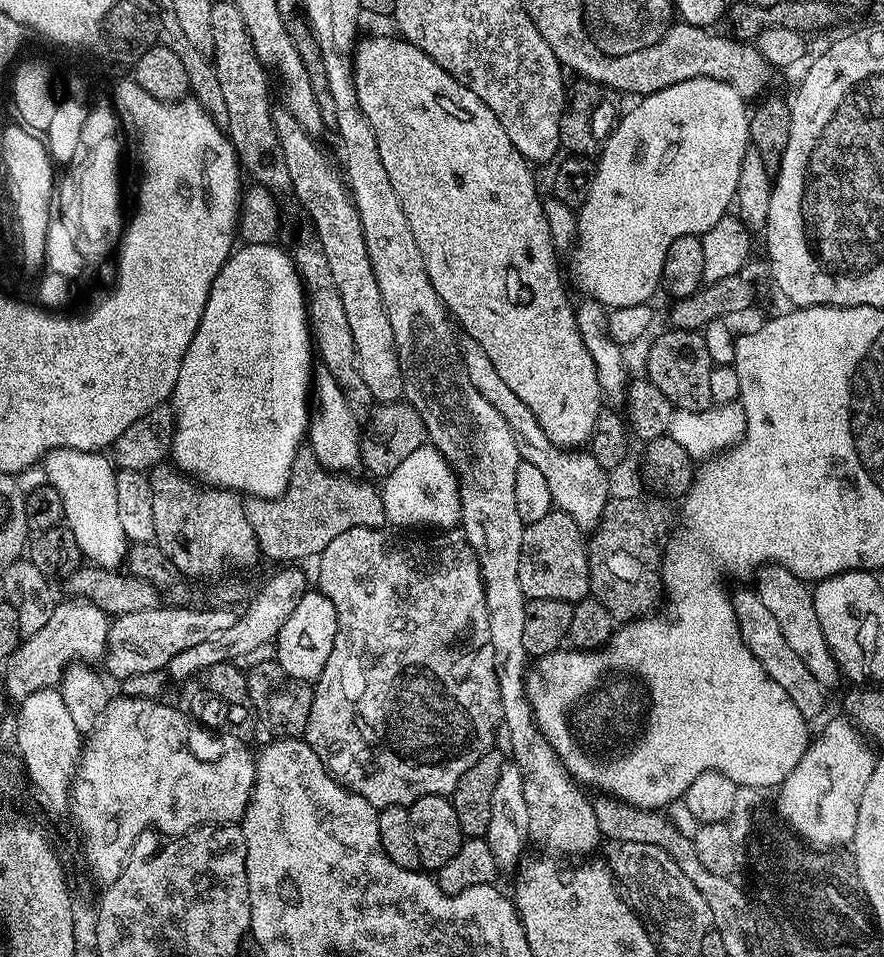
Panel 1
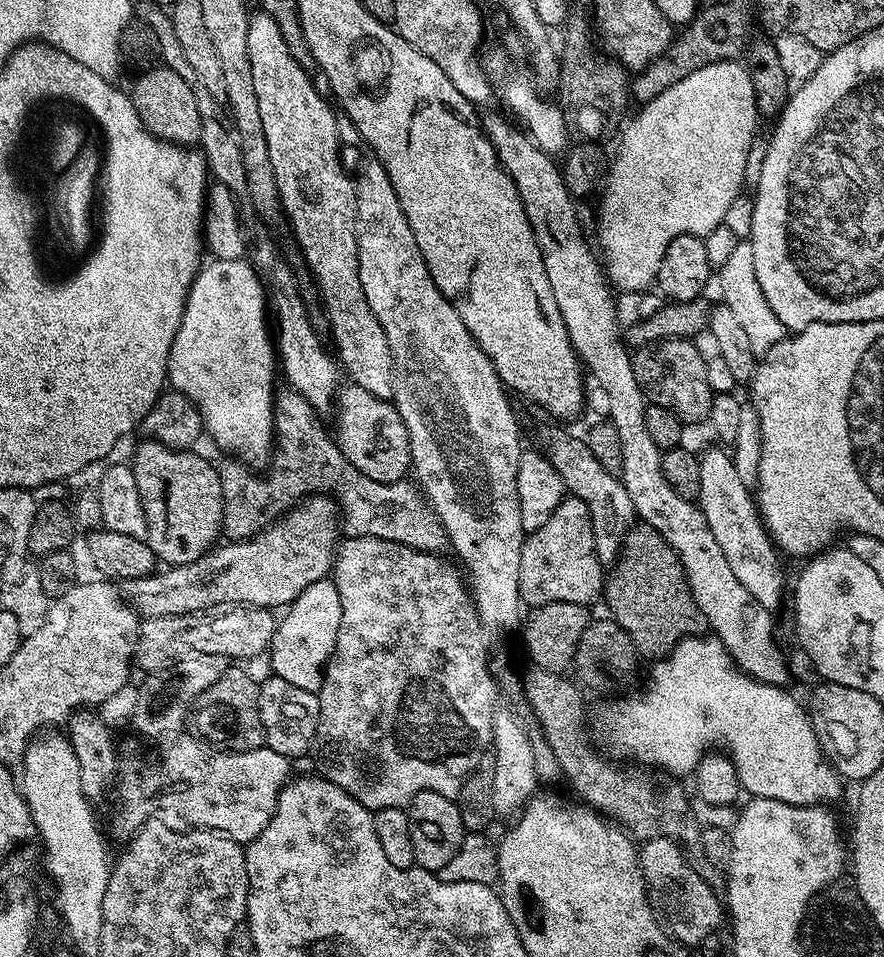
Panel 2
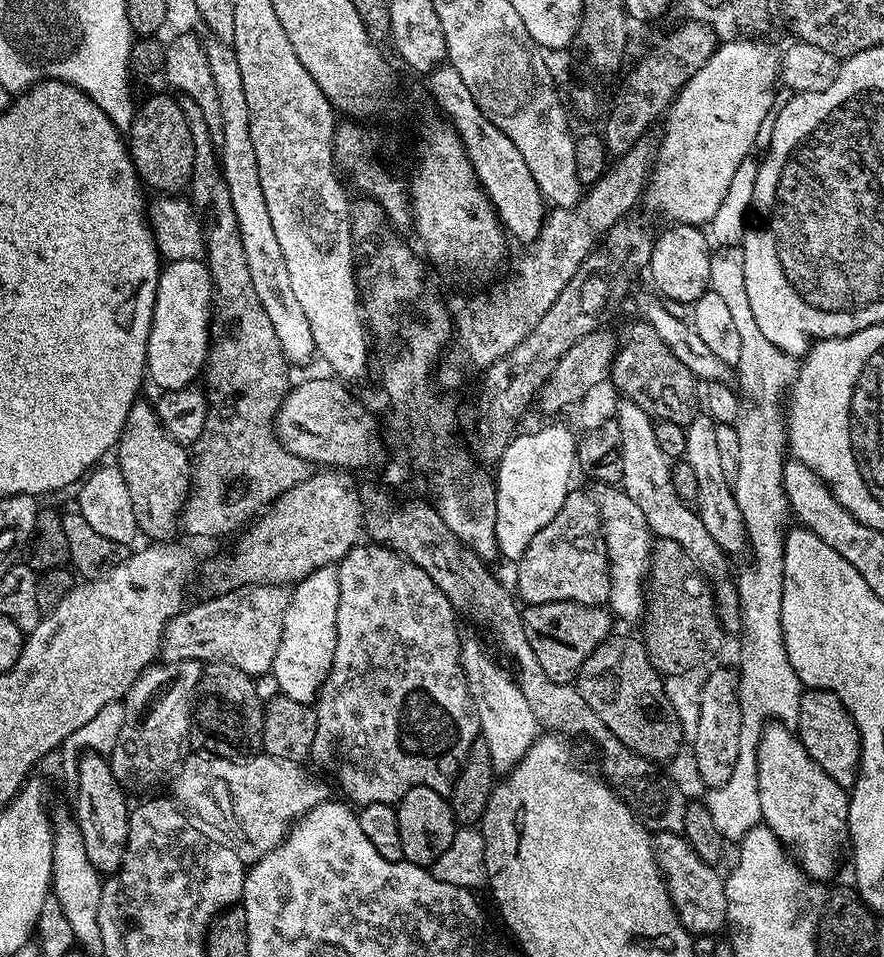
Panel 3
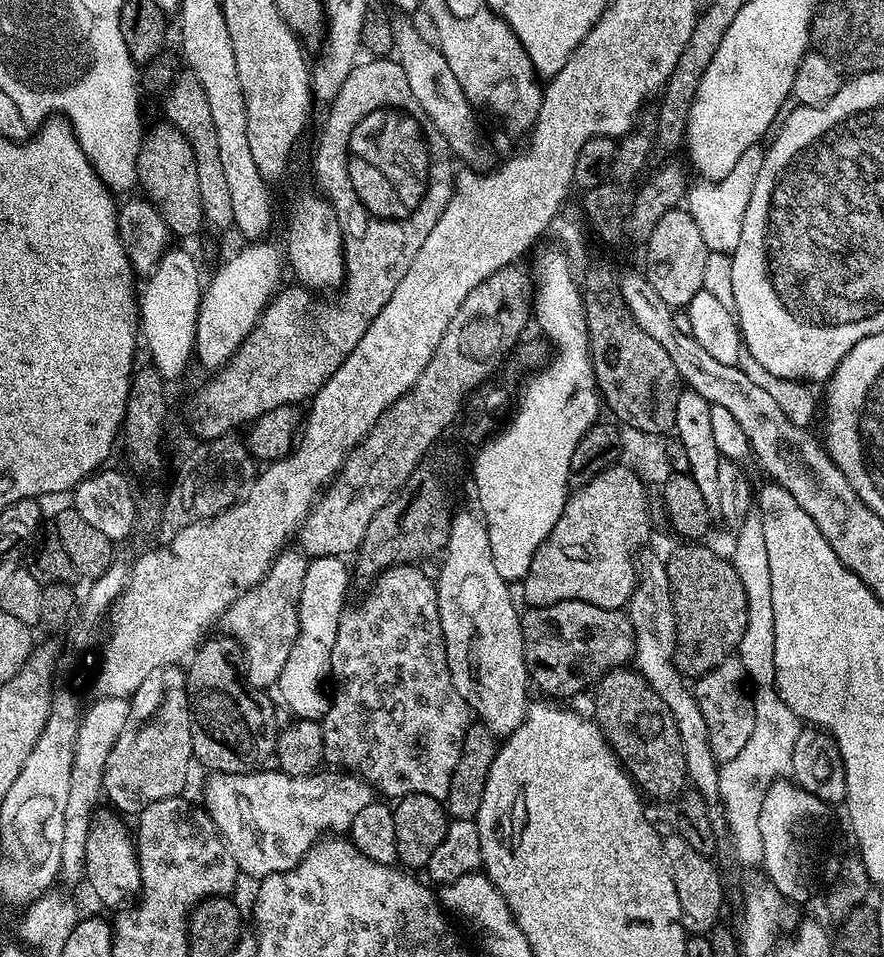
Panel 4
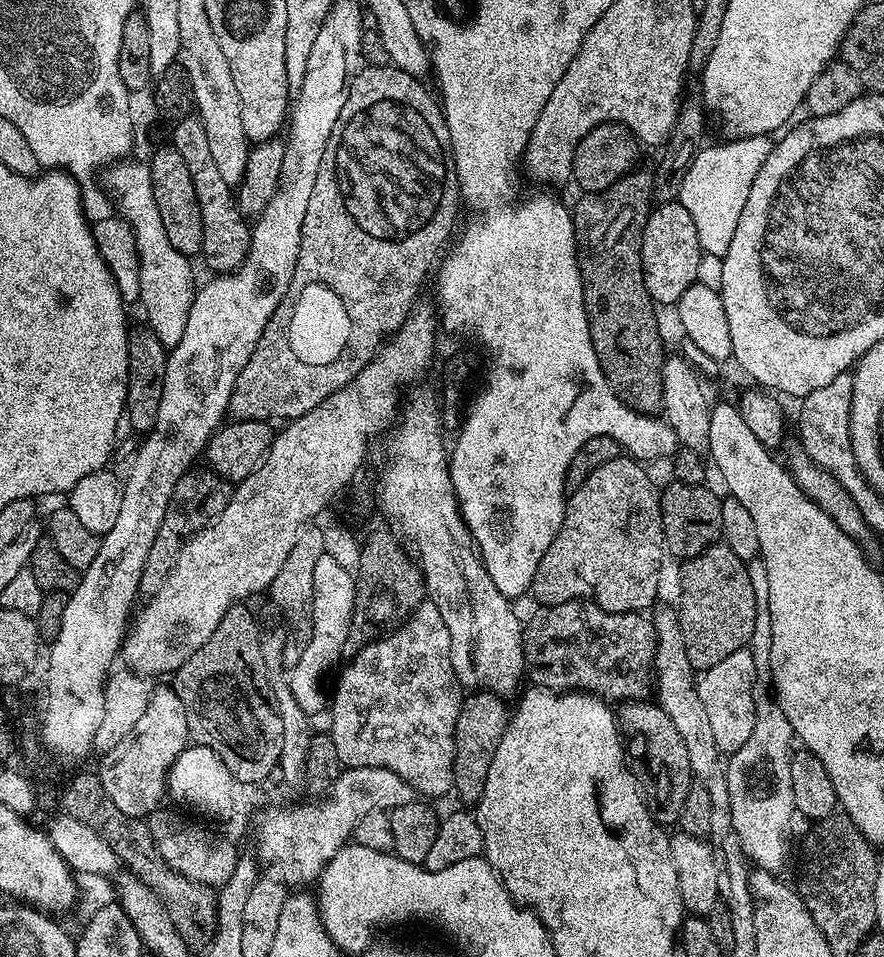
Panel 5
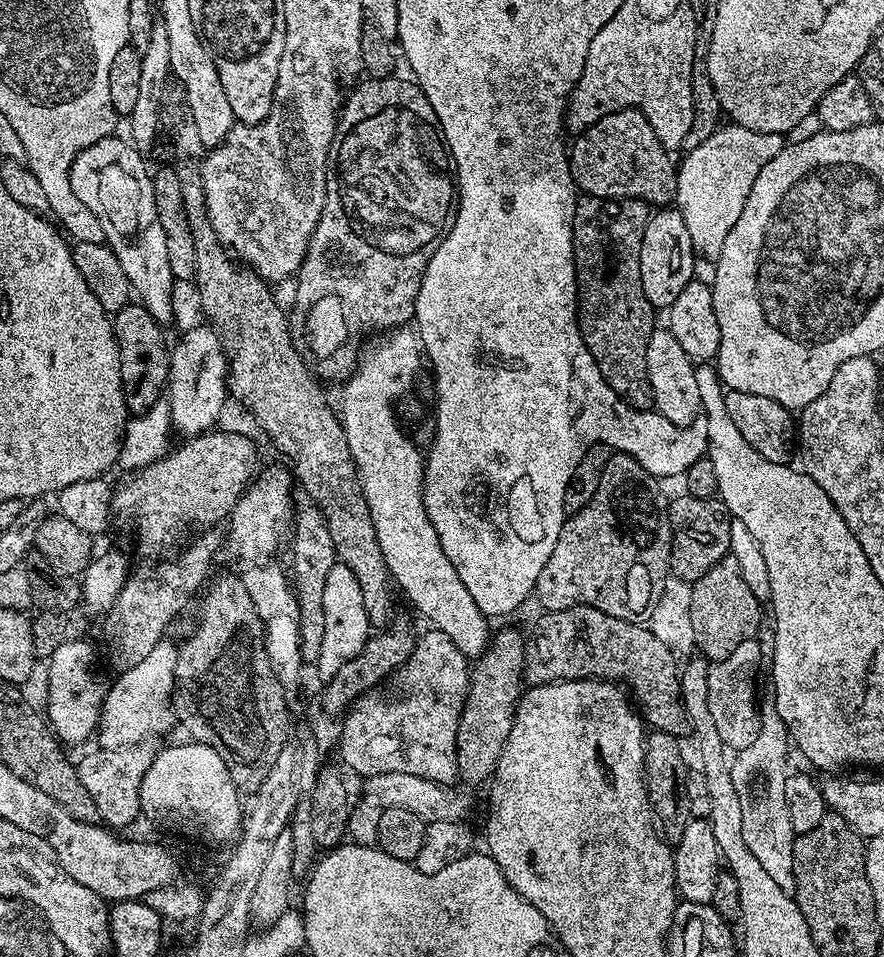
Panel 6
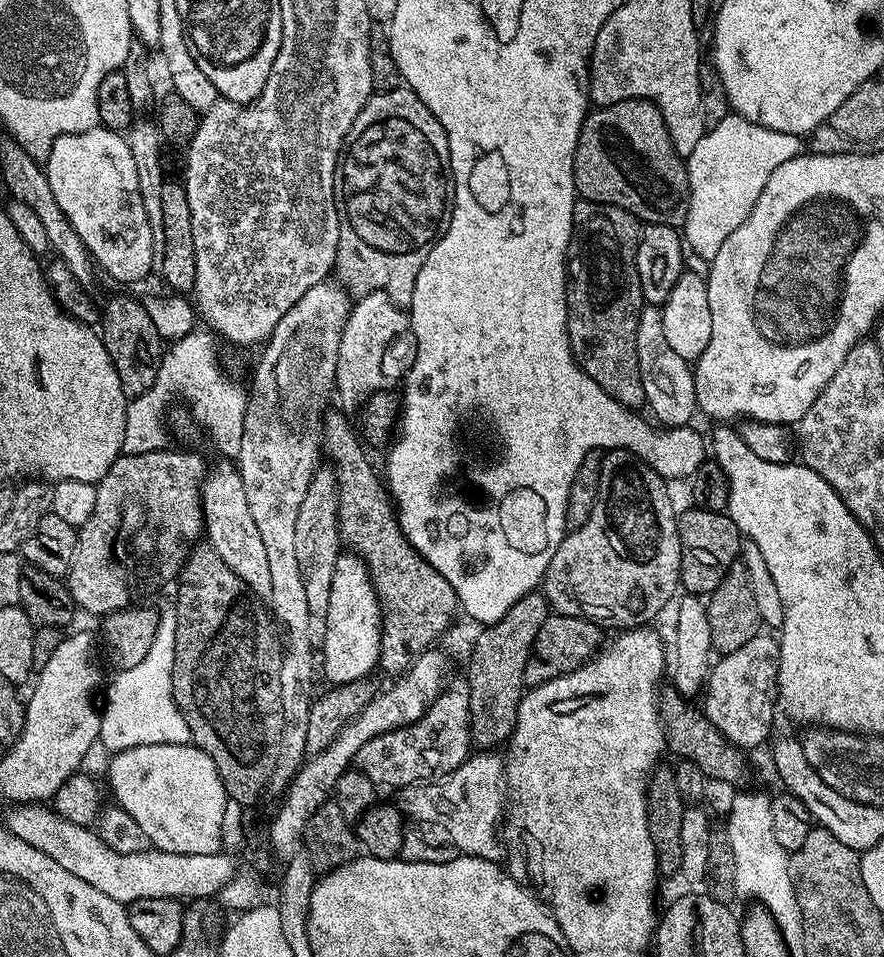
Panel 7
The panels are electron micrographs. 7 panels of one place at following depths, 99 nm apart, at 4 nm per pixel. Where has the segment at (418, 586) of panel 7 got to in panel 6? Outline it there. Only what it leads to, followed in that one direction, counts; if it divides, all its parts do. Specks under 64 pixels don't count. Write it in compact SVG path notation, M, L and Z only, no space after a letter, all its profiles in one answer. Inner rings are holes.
M184 160L181 164L177 163L175 169L178 182L182 185L182 206L194 234L198 262L194 287L200 295L205 314L213 320L209 321L219 335L220 345L228 355L231 399L248 408L249 414L260 423L261 430L272 439L273 446L292 459L291 467L299 487L300 484L304 487L305 494L312 499L309 501L314 502L326 518L337 561L346 565L350 574L358 578L369 625L383 630L397 615L396 604L392 601L394 581L382 558L378 534L374 534L370 506L366 506L360 476L356 473L356 463L352 461L339 415L333 405L332 408L328 405L328 396L320 389L321 381L316 379L308 384L304 360L292 341L292 332L288 329L283 310L276 305L268 289L271 287L251 268L237 263L218 238L208 217L201 165L197 161L195 164L192 160Z

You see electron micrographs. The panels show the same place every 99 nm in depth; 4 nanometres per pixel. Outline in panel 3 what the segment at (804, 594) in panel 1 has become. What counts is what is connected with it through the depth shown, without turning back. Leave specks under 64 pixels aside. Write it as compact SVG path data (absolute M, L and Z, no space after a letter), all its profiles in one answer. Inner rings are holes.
M698 414L686 426L686 450L683 454L683 459L687 460L696 477L698 477L698 498L696 504L698 511L702 518L702 526L706 526L710 538L714 538L714 542L718 542L718 546L726 554L733 554L732 552L745 551L748 548L748 535L746 534L746 526L742 518L742 510L738 508L738 502L732 493L732 484L730 483L730 473L722 470L722 457L718 451L718 441L716 439L716 421L712 419L711 415Z

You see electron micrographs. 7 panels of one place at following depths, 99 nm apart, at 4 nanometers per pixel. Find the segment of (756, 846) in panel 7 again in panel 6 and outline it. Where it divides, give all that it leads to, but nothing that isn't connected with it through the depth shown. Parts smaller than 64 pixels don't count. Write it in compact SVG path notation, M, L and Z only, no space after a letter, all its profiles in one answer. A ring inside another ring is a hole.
M775 695L759 701L760 729L758 738L750 746L739 749L733 759L734 787L742 804L742 835L754 857L762 862L762 867L778 882L778 886L788 893L795 893L796 879L792 873L792 842L794 833L790 826L790 812L786 810L786 778L788 768L788 748L790 737L786 722L776 709Z

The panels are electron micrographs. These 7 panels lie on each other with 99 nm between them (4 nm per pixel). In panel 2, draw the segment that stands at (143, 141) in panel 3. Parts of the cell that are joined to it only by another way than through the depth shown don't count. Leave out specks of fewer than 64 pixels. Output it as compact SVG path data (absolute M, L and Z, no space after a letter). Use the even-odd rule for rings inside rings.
M152 66L140 74L136 85L130 88L130 99L145 128L173 144L195 145L200 139L200 118L198 92L193 81L165 66Z

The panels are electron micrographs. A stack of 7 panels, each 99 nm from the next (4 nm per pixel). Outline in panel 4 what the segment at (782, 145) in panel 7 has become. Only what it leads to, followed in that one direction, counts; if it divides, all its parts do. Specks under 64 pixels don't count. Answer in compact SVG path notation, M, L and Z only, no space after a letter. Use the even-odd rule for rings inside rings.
M750 147L738 162L734 162L734 170L721 180L701 179L696 182L700 184L693 183L689 187L686 207L694 222L698 222L702 242L706 242L709 252L731 254L736 251L738 238L742 238L742 218L746 218L746 206L750 206L750 194L754 194L754 182L763 161L764 152L759 147Z

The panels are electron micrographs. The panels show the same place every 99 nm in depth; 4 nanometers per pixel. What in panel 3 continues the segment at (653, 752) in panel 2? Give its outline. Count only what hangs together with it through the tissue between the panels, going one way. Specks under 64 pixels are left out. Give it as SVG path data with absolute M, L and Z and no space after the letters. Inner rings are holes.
M772 722L765 727L764 731L760 734L760 748L756 751L758 758L758 774L760 775L760 810L766 817L767 827L771 828L776 833L781 842L788 842L792 840L792 844L796 848L800 848L800 860L798 864L805 873L808 873L815 881L825 882L836 872L836 867L840 864L840 851L849 847L850 841L848 839L848 798L849 793L838 782L834 782L834 778L830 774L826 774L823 768L819 768L815 760L812 759L810 753L804 748L799 736L791 727L785 726L780 722Z

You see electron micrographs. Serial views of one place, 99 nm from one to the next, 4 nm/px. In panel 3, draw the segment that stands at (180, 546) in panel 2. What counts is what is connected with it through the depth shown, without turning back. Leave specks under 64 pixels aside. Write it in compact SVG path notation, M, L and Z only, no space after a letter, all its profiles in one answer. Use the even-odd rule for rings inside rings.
M137 398L134 406L130 406L130 414L126 414L124 429L114 449L115 463L120 469L122 478L126 478L126 487L130 490L130 503L134 505L136 527L144 532L152 542L168 542L178 532L178 525L182 520L184 504L188 501L192 488L192 462L190 452L185 445L180 444L164 429L158 418L155 407L147 404L144 398Z

